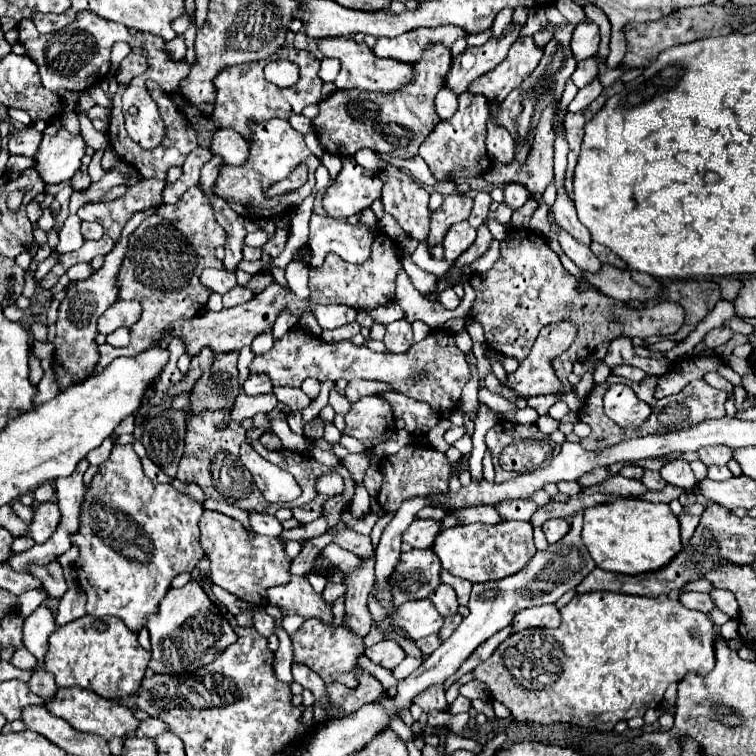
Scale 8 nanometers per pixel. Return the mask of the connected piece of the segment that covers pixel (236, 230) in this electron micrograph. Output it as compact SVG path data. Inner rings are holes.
M210 197L210 203L216 213L216 221L224 227L226 231L226 257L224 257L224 269L226 271L236 271L236 265L242 261L242 247L244 247L244 217L234 213L226 201L220 197Z

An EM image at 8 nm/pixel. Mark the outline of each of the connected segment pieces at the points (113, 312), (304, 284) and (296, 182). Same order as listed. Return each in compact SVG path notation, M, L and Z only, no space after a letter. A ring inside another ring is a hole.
M116 301L102 313L98 321L98 331L108 335L118 327L132 327L140 319L140 313L142 309L138 301Z
M292 261L286 267L286 281L292 291L306 291L308 289L308 265L302 261Z
M300 165L296 171L292 171L284 181L276 183L270 191L268 191L268 197L274 197L274 195L280 195L280 193L288 193L292 189L298 189L300 185L304 185L306 181L306 175L308 175L308 169L304 169L304 165Z

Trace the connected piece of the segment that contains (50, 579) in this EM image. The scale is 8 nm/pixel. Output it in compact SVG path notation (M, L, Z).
M56 561L52 565L46 565L44 569L32 569L32 575L36 579L40 579L40 583L44 585L44 589L48 591L48 595L52 599L60 599L68 589L62 567Z

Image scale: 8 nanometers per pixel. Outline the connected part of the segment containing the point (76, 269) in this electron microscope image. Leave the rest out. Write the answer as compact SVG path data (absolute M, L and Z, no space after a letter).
M76 263L76 265L72 265L72 267L66 271L68 279L72 279L72 281L84 281L84 279L88 279L92 273L94 273L94 269L92 269L90 263Z

